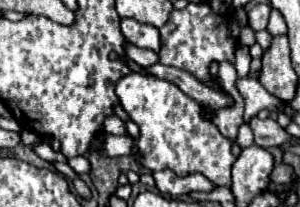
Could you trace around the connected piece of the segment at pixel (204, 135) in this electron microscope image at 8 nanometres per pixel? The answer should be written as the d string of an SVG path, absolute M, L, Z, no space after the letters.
M128 74L116 84L116 94L122 108L130 118L140 126L140 138L134 140L142 152L142 162L148 170L170 168L178 176L190 172L202 172L216 186L230 186L230 168L234 156L230 152L230 140L220 134L220 130L202 118L202 108L198 102L192 102L178 86L164 82L160 78Z

